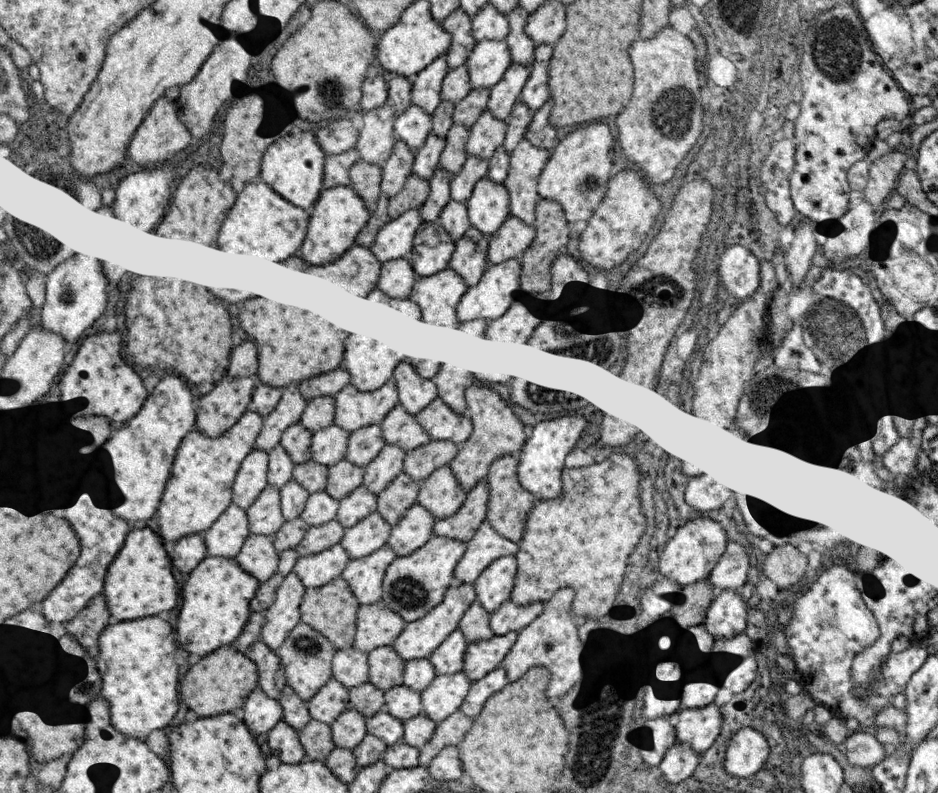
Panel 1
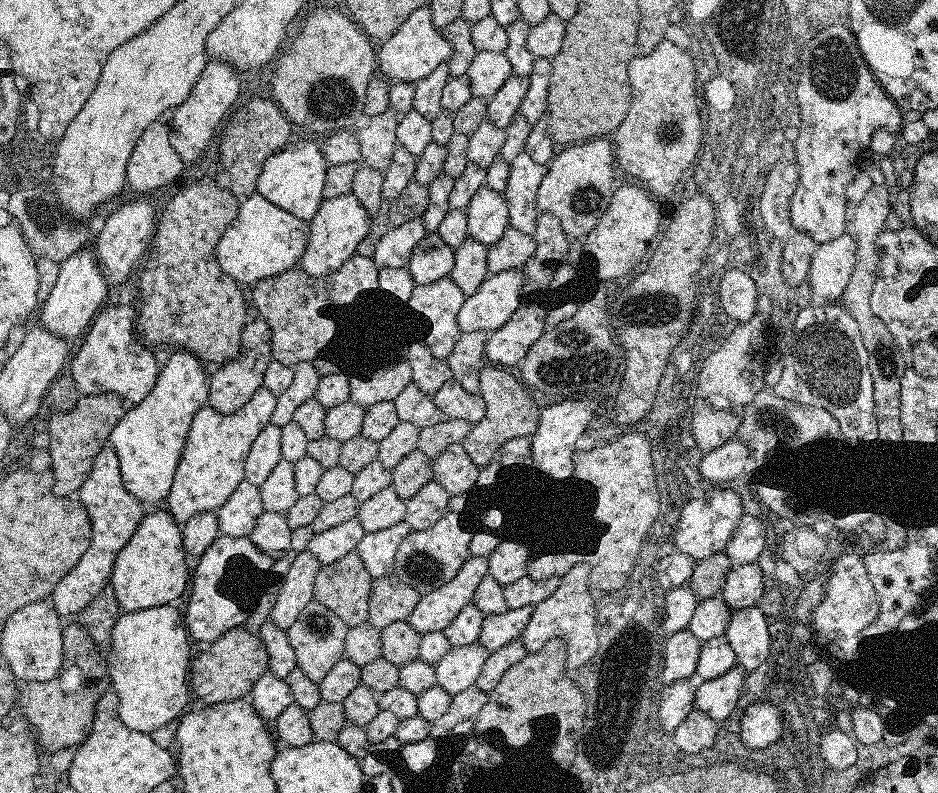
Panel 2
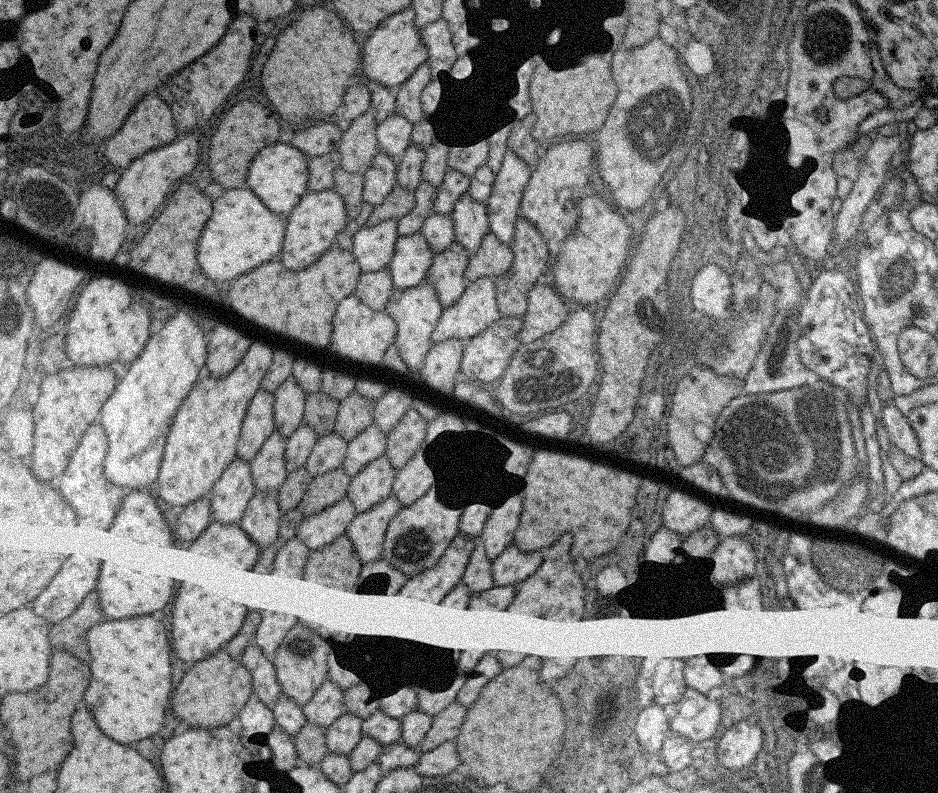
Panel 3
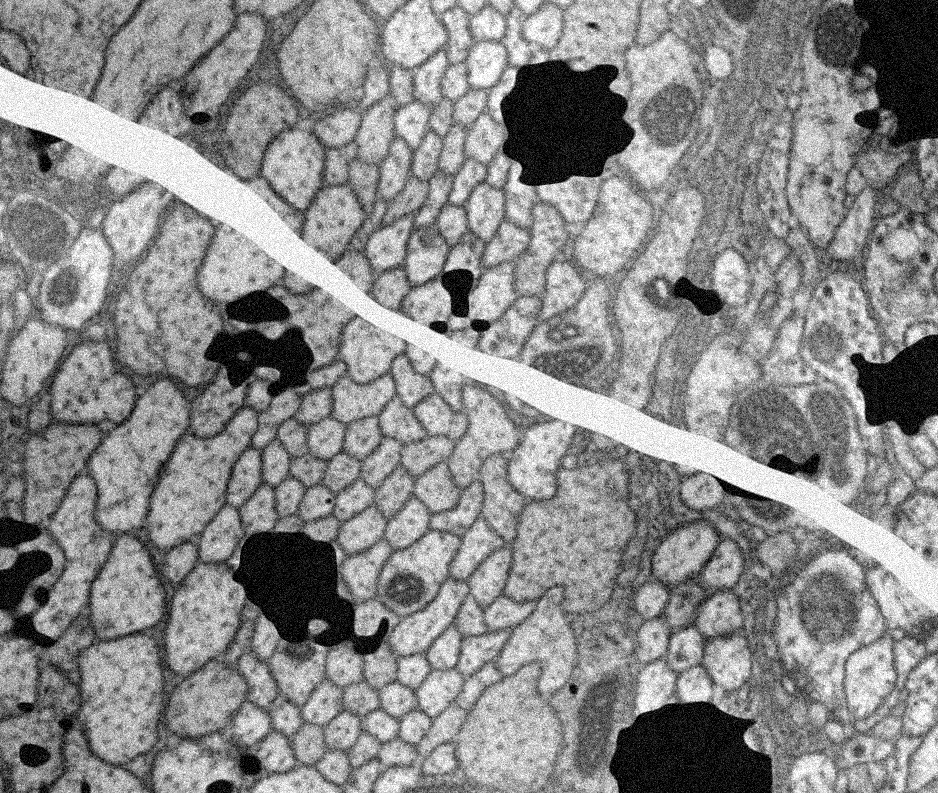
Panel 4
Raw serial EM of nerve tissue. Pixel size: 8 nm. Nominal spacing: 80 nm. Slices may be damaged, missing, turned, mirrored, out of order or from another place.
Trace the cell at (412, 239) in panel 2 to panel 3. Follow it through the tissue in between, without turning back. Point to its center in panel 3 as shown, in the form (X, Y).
(371, 247)

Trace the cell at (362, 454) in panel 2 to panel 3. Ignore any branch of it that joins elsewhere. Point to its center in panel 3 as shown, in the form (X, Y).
(353, 416)

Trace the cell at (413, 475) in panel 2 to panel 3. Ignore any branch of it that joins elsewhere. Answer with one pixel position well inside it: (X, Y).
(409, 434)

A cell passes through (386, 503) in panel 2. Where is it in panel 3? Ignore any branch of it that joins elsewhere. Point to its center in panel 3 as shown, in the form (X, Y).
(373, 484)

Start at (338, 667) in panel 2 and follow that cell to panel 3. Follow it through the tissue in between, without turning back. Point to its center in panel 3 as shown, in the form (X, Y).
(326, 704)

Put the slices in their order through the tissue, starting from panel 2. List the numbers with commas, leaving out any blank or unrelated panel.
2, 1, 4, 3

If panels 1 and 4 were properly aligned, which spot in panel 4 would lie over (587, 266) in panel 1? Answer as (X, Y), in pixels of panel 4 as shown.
(588, 266)

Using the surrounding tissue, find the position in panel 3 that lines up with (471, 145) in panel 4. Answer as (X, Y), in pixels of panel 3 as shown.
(460, 152)

